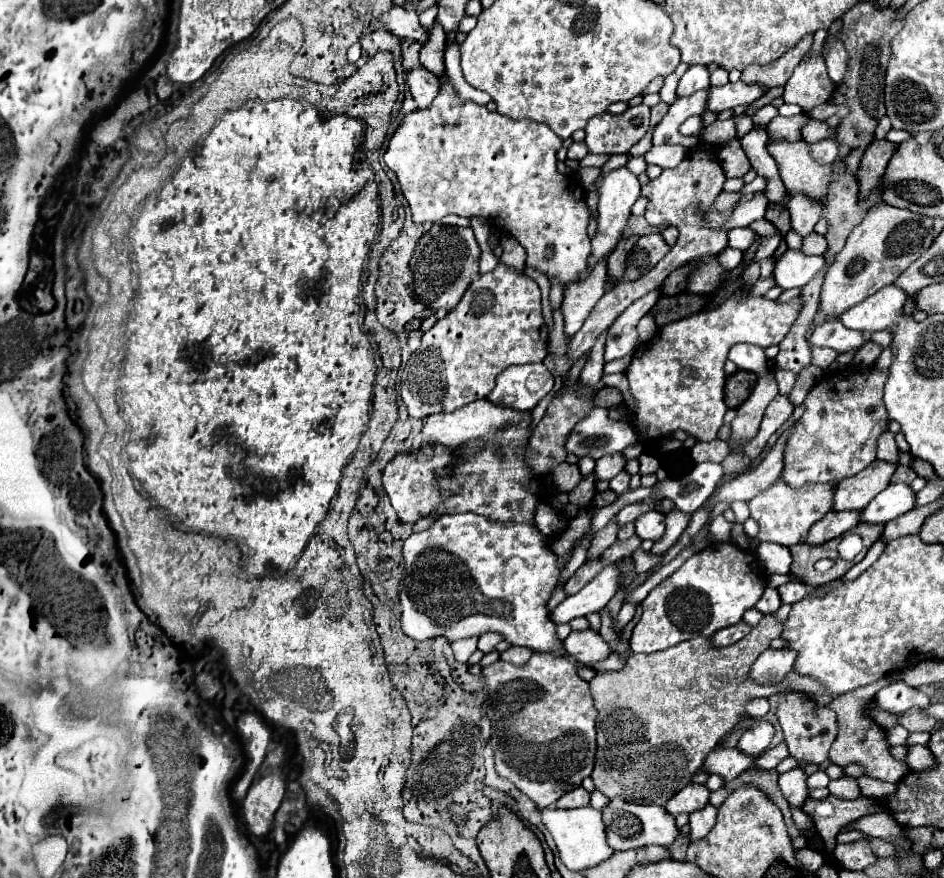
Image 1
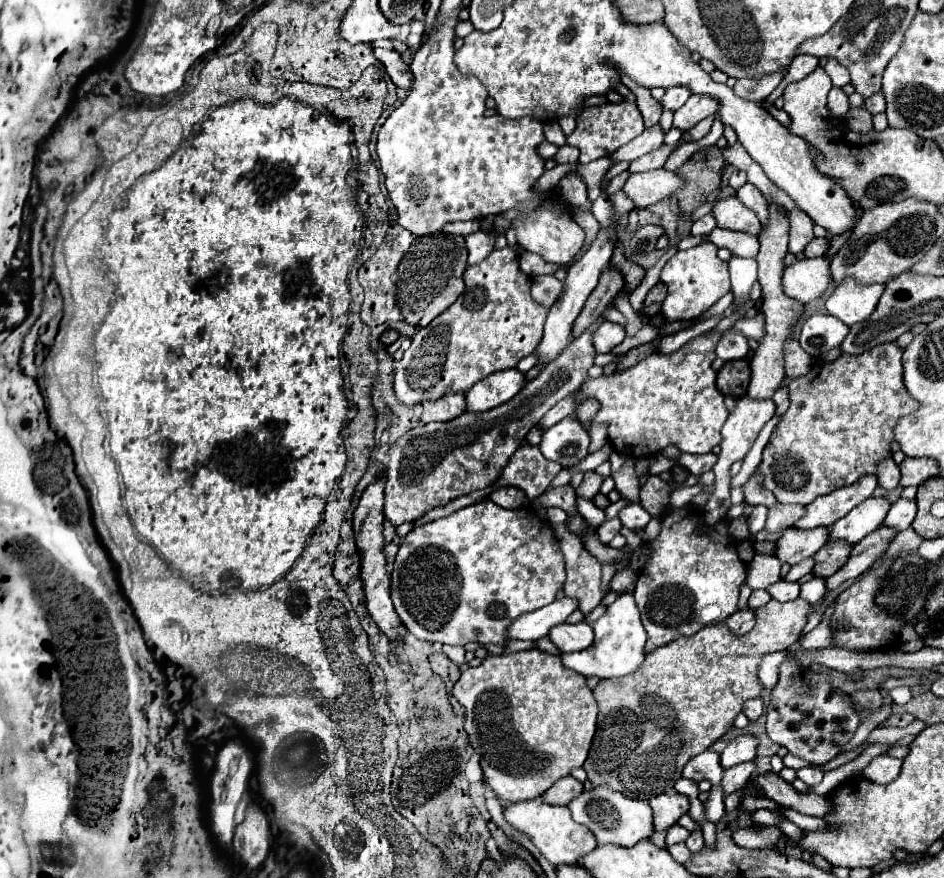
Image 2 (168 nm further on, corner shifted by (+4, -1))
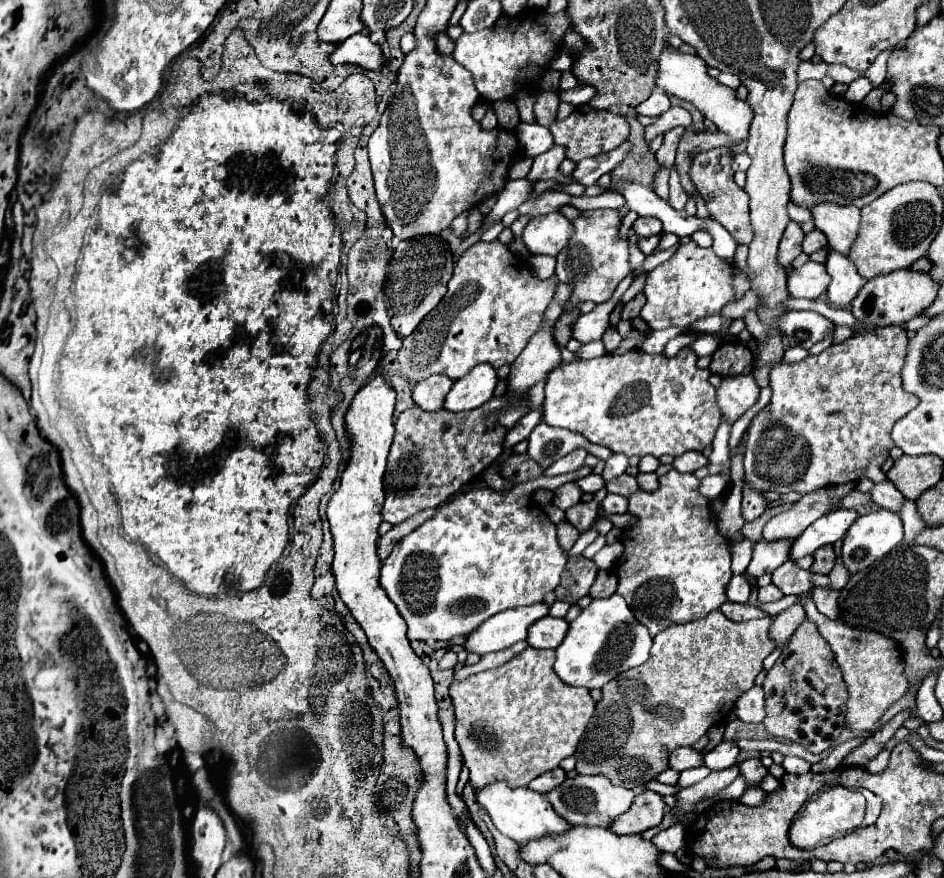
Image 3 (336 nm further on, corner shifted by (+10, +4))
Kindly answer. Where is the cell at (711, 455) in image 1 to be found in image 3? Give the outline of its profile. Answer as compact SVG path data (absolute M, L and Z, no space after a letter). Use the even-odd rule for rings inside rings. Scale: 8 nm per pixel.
M685 452L675 458L673 468L679 472L695 472L697 468L703 468L707 464L709 464L709 460L703 452Z

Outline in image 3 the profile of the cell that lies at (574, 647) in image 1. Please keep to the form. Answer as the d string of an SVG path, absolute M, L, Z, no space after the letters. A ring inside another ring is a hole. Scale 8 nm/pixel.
M545 616L529 628L527 642L533 648L557 648L567 636L567 632L569 632L569 622L565 618Z

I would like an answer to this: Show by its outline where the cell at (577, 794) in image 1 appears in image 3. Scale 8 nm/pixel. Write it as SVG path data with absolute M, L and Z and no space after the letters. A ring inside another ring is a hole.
M555 768L555 770L551 770L551 772L545 772L545 774L537 776L537 780L533 780L533 782L529 784L529 788L535 790L535 792L539 792L539 794L547 794L547 792L551 792L553 788L557 788L565 778L567 778L567 776L565 776L565 770L563 770L563 768Z

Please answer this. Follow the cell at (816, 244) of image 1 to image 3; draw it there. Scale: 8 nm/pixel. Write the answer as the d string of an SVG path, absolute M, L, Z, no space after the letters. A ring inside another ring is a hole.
M819 230L809 232L809 234L805 236L805 240L803 240L803 252L805 252L805 254L811 254L811 252L823 248L823 246L827 246L827 238L825 238L825 234L819 232Z

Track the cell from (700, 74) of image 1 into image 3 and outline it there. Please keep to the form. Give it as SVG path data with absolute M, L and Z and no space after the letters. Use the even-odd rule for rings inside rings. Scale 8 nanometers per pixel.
M653 90L651 96L637 106L637 114L643 116L661 116L665 110L671 108L671 98L663 90Z

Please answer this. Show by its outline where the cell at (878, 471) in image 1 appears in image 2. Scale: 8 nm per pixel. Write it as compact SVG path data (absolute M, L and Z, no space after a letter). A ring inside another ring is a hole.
M875 475L861 477L855 485L847 485L835 489L823 497L817 497L811 505L805 507L805 515L795 521L793 527L797 529L815 529L815 527L829 527L839 517L845 517L855 505L865 501L877 487Z

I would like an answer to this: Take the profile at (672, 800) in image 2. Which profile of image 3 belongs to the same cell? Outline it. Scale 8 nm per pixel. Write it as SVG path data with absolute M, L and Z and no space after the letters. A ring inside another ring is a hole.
M643 790L641 794L637 794L629 812L617 818L617 824L613 824L611 830L615 834L641 834L657 826L667 812L669 812L669 806L665 804L661 794Z

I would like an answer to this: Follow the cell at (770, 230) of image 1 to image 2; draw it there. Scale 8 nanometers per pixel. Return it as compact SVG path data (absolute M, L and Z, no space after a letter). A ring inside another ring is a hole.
M737 195L719 199L713 209L711 209L717 227L721 229L731 229L731 231L741 231L741 233L749 233L749 235L757 235L761 231L761 223L757 219L757 215L745 207Z

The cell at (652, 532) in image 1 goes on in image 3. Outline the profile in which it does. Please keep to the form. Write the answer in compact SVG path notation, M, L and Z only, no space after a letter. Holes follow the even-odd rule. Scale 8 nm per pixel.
M607 494L607 498L603 500L603 508L609 514L625 514L629 508L629 500L619 494Z

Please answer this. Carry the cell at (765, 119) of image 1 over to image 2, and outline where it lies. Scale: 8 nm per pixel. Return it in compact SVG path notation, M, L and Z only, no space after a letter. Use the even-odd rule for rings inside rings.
M797 55L797 57L793 59L791 67L787 69L787 75L785 75L783 81L779 83L779 87L767 97L767 101L773 103L777 97L783 95L783 91L785 91L787 85L791 85L791 83L795 83L795 81L801 81L803 77L807 77L809 73L813 73L813 71L817 69L817 65L819 65L819 59L817 59L817 57L813 57L813 55Z

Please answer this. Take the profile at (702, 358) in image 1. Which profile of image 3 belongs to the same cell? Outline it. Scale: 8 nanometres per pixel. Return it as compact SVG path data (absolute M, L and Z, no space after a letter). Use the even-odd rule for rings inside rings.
M683 348L679 350L677 356L673 358L667 358L665 354L647 354L643 350L631 350L627 354L621 354L621 356L611 356L611 354L605 354L601 358L593 358L593 360L581 360L581 362L575 362L575 364L561 364L559 368L555 368L549 378L547 378L547 384L545 384L545 404L543 404L543 420L551 426L559 426L559 428L567 428L571 432L579 432L583 434L587 440L591 440L593 444L599 444L599 446L607 446L609 450L613 452L621 452L625 456L663 456L663 454L671 454L671 456L679 456L687 450L703 450L705 446L709 446L713 442L713 436L719 428L719 422L721 422L721 414L719 414L719 408L717 408L717 394L715 394L715 388L709 384L709 376L711 372L709 370L701 370L697 366L697 360L699 356L691 350L691 348Z

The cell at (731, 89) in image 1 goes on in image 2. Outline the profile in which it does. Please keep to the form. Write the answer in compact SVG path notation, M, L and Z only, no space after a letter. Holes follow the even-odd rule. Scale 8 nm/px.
M691 95L687 99L687 103L675 111L673 115L673 127L681 129L681 131L689 131L691 127L695 127L701 119L709 117L711 113L715 113L717 103L713 97L703 97L703 95Z

